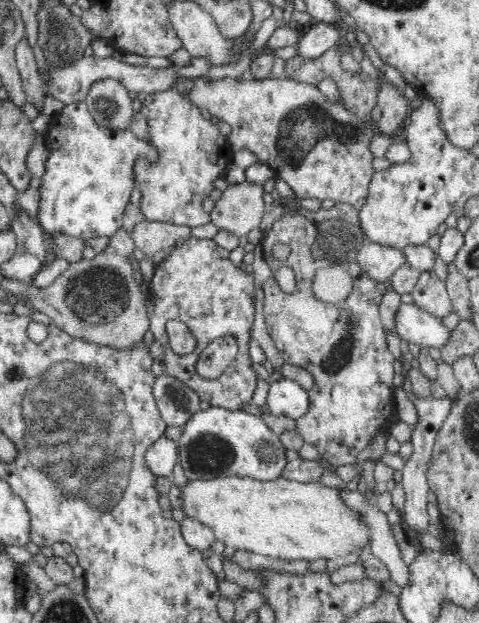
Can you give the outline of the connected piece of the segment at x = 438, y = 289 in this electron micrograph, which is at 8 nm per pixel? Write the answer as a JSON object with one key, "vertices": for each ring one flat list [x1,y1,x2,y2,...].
{"vertices":[[433,271,421,272,417,284,408,299,418,307,439,318,446,317,453,311,445,281,440,279]]}

